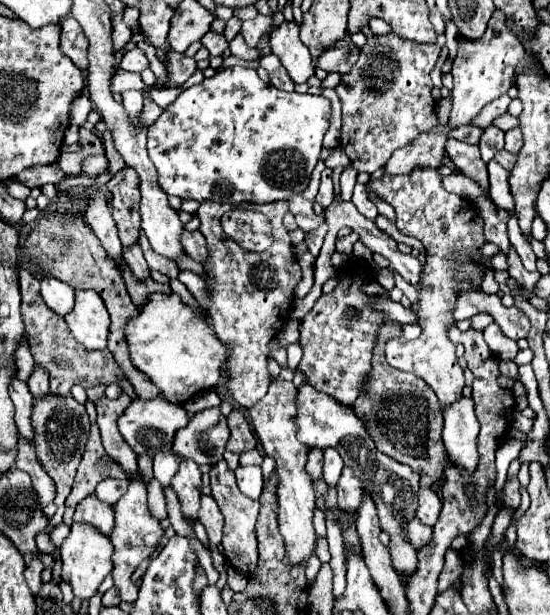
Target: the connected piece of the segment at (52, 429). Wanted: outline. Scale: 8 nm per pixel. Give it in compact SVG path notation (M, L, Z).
M49 393L47 399L33 401L31 423L35 427L35 453L37 453L39 465L57 485L55 505L63 505L67 495L71 493L75 471L81 463L81 455L83 455L85 443L89 439L89 415L87 415L85 407L81 403L77 403L71 395Z

